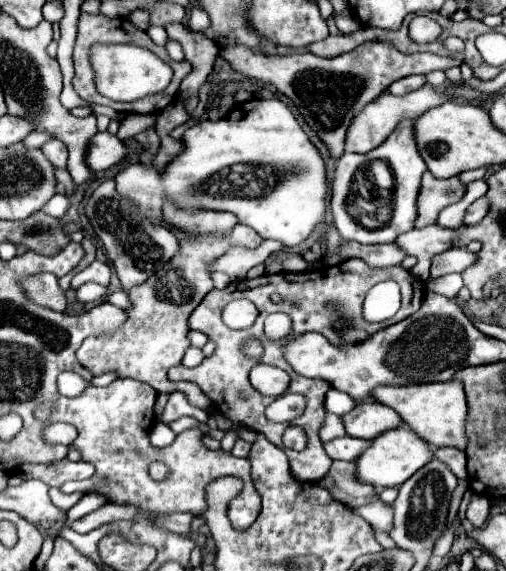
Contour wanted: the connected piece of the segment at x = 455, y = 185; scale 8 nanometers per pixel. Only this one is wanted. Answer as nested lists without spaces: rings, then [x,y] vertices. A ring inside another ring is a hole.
[[[425,172],[417,196],[415,228],[425,228],[429,224],[435,224],[439,212],[445,206],[461,200],[461,192],[465,192],[465,186],[459,182],[457,176],[441,180],[433,178],[431,172]]]

